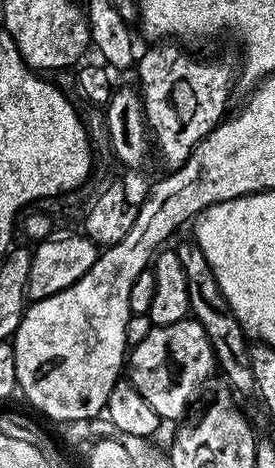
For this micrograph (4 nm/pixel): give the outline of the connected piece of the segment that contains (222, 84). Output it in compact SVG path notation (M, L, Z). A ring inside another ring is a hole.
M174 41L150 45L136 59L136 72L142 96L142 111L146 114L146 130L152 140L153 150L158 150L166 169L183 167L196 145L227 114L226 102L236 83L236 75L226 63L213 63L210 59L197 59L181 51Z

